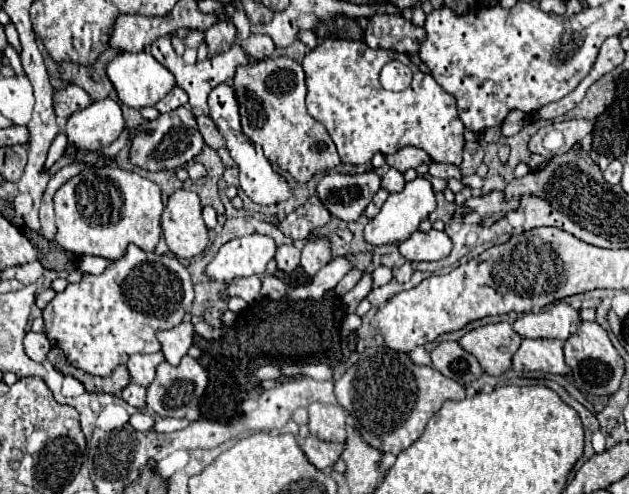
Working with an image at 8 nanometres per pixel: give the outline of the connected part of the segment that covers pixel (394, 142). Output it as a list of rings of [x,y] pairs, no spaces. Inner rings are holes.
[[[327,38],[323,44],[319,44],[317,48],[305,54],[301,66],[305,70],[305,82],[307,82],[307,112],[327,128],[343,164],[351,164],[351,166],[367,164],[377,152],[389,156],[405,146],[415,146],[425,150],[435,162],[445,162],[455,166],[461,164],[461,152],[465,146],[463,140],[465,126],[459,120],[455,98],[447,94],[431,74],[423,74],[417,66],[413,66],[407,54],[395,54],[395,50],[373,50],[365,42]],[[391,60],[399,60],[407,64],[413,72],[411,86],[401,92],[387,92],[379,84],[379,72]]]

